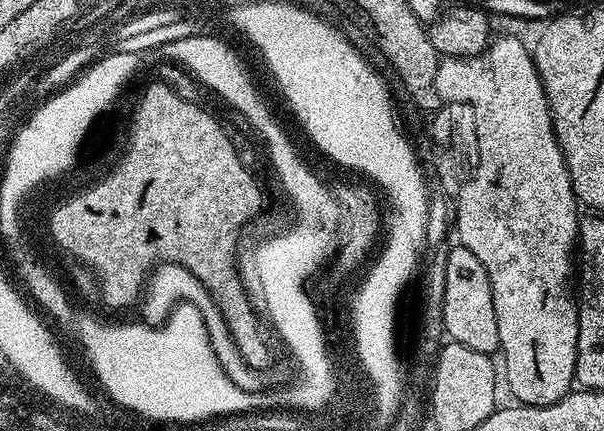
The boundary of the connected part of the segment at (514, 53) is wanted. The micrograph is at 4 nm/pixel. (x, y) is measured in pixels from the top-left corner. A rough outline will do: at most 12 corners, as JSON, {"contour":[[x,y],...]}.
{"contour":[[532,51],[448,57],[480,123],[454,234],[517,404],[573,390],[581,216]]}

